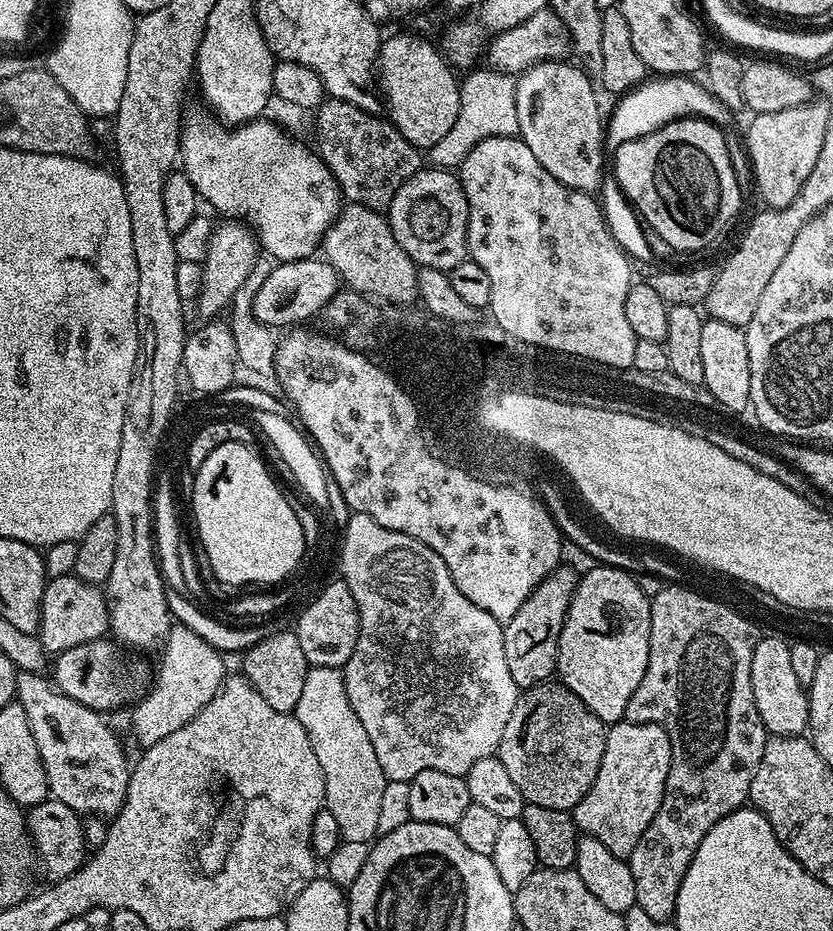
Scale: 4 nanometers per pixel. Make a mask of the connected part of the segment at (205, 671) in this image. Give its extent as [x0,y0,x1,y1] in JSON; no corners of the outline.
[131,623,226,749]

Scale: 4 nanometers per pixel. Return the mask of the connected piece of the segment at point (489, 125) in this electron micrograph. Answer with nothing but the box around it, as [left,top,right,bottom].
[430,66,520,170]

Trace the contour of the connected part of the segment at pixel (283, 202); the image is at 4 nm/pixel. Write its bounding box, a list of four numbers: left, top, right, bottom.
[178,110,342,262]

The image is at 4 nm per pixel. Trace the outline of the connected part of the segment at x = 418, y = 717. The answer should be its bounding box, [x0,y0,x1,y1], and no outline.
[339,512,522,781]

